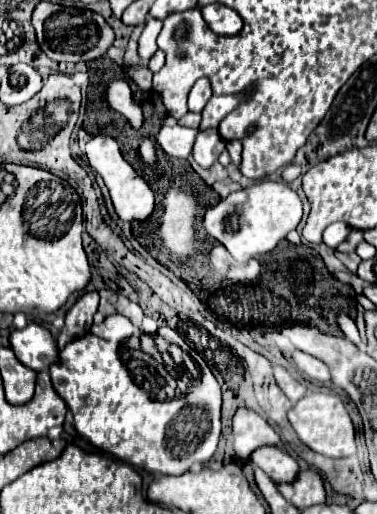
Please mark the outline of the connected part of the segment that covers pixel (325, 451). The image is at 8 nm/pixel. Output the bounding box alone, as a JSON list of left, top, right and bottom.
[288,392,356,458]

